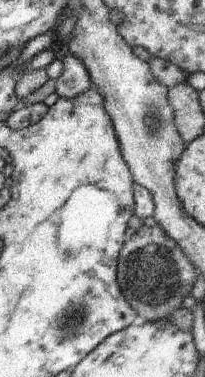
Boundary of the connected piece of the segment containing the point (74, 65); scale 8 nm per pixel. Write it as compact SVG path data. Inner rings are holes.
M61 50L61 56L64 72L57 78L55 92L59 98L76 98L91 87L90 75L86 67L70 52Z

